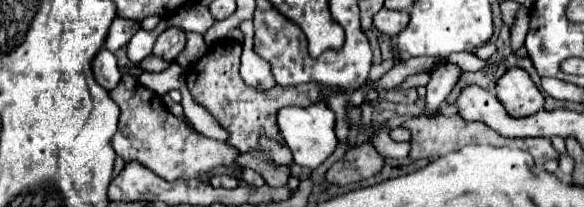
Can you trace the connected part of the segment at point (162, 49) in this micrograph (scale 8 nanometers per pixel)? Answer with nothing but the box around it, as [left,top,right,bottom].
[153,27,185,61]

